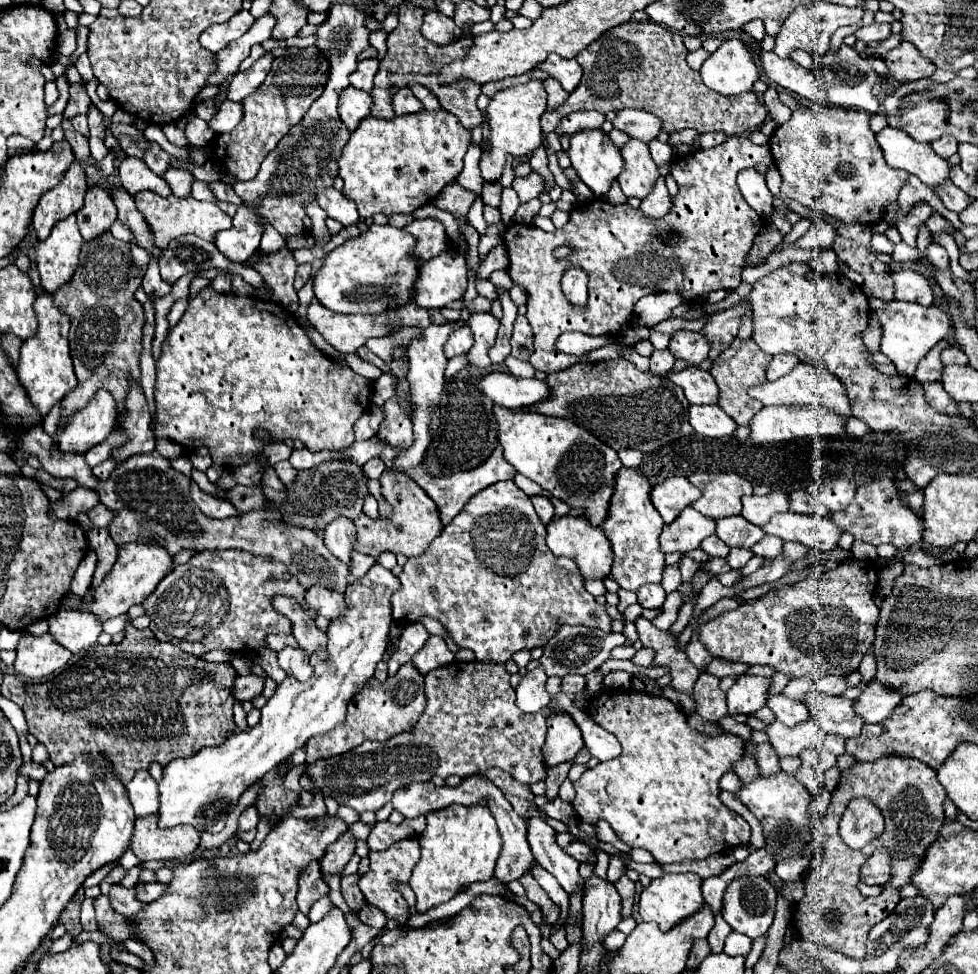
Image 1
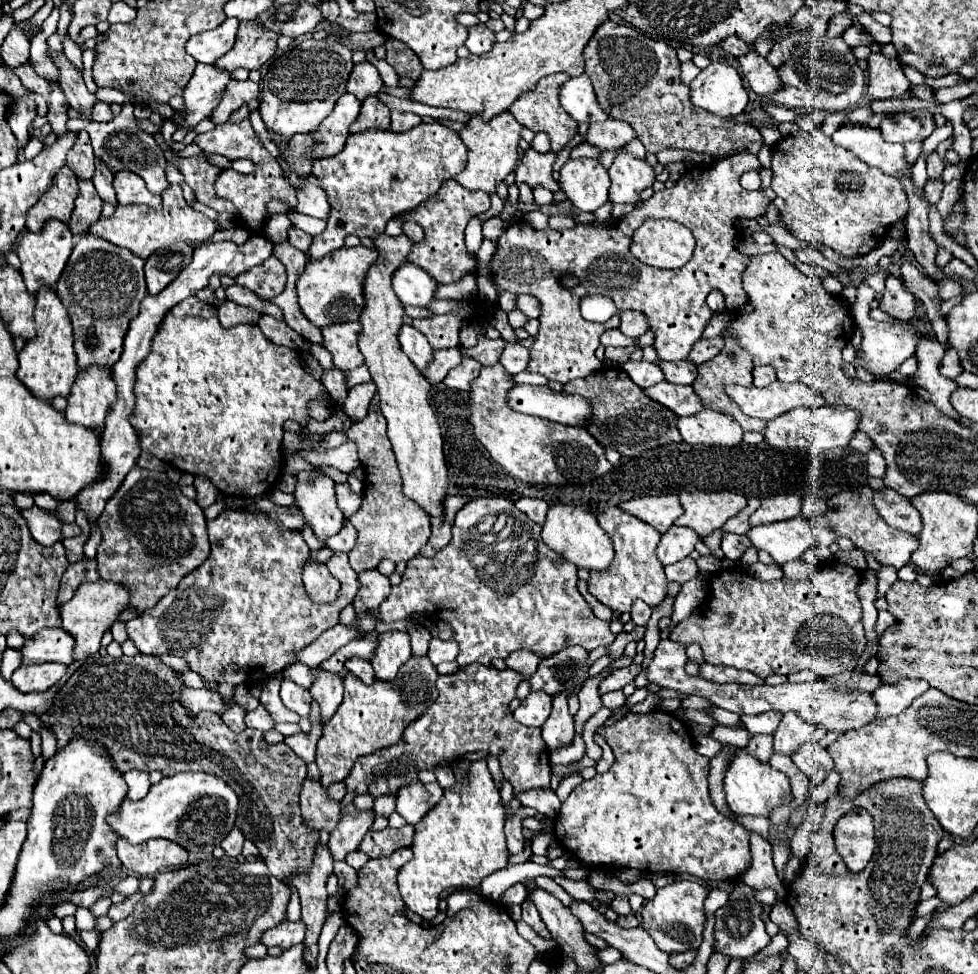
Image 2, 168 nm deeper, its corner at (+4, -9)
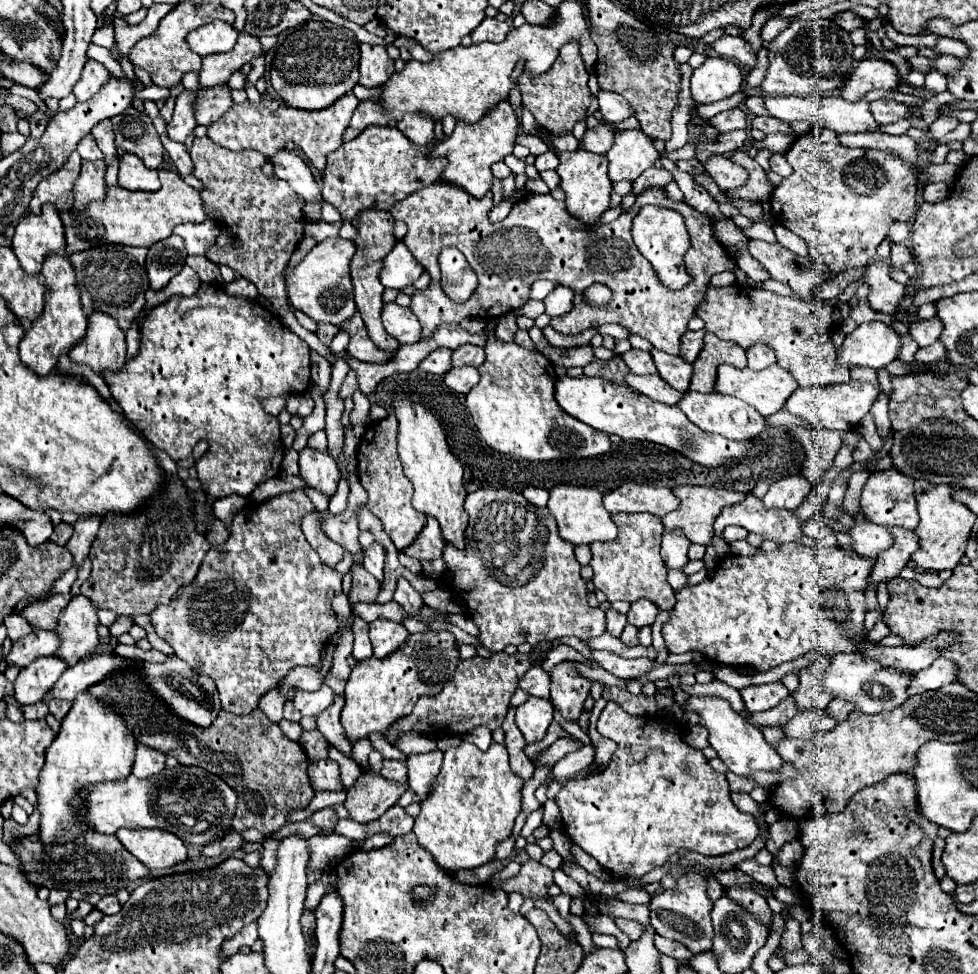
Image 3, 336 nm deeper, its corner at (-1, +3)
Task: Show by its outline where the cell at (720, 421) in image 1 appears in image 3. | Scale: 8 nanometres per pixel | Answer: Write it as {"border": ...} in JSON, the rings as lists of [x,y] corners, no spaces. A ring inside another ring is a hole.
{"border":[[[686,392],[684,400],[680,400],[678,408],[688,416],[690,422],[694,422],[698,428],[702,428],[704,432],[712,432],[712,434],[720,434],[728,440],[748,440],[758,436],[766,424],[764,418],[750,406],[744,404],[742,400],[736,400],[734,396],[726,396],[726,394],[700,394],[700,392]]]}

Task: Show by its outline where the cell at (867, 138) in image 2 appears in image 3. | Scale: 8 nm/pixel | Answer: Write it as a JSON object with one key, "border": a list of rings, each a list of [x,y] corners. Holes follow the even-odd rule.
{"border":[[[776,96],[776,98],[764,98],[766,110],[782,120],[782,122],[794,122],[794,120],[810,120],[814,124],[820,124],[824,128],[834,130],[836,134],[858,134],[858,132],[876,132],[878,122],[874,120],[870,106],[866,102],[846,102],[840,96]]]}

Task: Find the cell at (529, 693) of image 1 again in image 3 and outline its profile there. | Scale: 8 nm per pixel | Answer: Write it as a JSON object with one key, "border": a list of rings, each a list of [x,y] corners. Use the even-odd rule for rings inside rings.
{"border":[[[530,696],[522,706],[516,708],[516,724],[524,734],[526,742],[542,740],[552,718],[554,718],[554,708],[552,702],[546,698]]]}

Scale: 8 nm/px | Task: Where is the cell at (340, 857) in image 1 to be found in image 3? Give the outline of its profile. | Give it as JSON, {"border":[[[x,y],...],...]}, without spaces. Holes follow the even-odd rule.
{"border":[[[364,772],[352,788],[346,792],[346,810],[356,822],[370,822],[380,818],[396,800],[404,794],[408,786],[394,784],[372,772]]]}

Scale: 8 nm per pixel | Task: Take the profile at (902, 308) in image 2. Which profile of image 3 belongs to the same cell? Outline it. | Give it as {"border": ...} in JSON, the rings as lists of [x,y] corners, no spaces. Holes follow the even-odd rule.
{"border":[[[874,260],[868,264],[864,282],[870,286],[868,302],[872,310],[894,314],[900,308],[900,302],[906,298],[906,286],[892,280],[890,266],[882,260]]]}

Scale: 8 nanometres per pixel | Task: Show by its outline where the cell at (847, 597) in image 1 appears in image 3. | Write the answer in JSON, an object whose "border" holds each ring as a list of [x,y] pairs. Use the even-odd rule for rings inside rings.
{"border":[[[803,535],[795,543],[782,544],[776,552],[758,552],[754,556],[730,554],[712,570],[714,574],[710,578],[696,586],[678,590],[670,620],[662,626],[662,638],[666,640],[668,650],[672,654],[700,650],[704,656],[720,664],[748,666],[758,672],[768,672],[782,662],[796,660],[812,650],[822,656],[858,652],[866,638],[864,588],[868,584],[872,562],[844,548],[828,548],[838,546],[835,535],[828,535],[820,541]]]}

